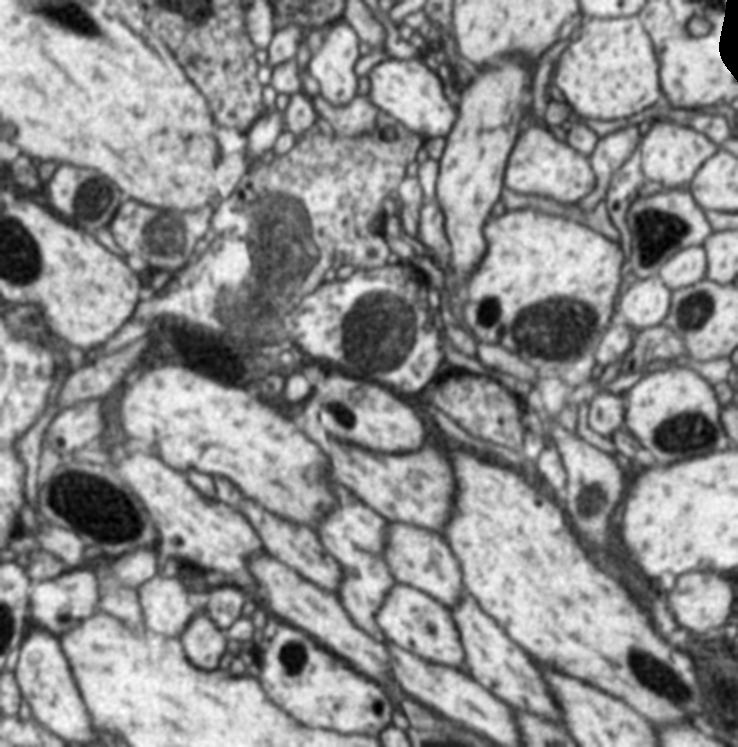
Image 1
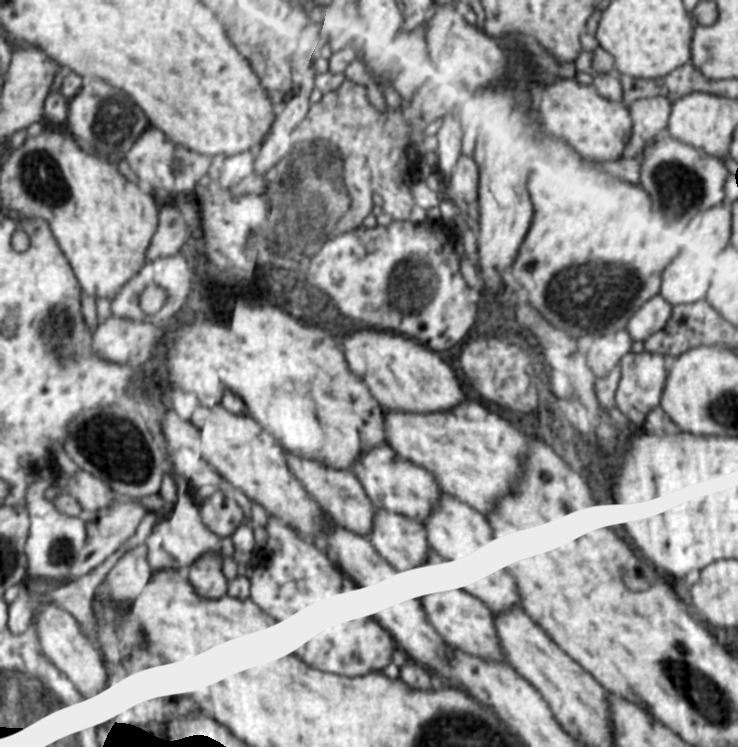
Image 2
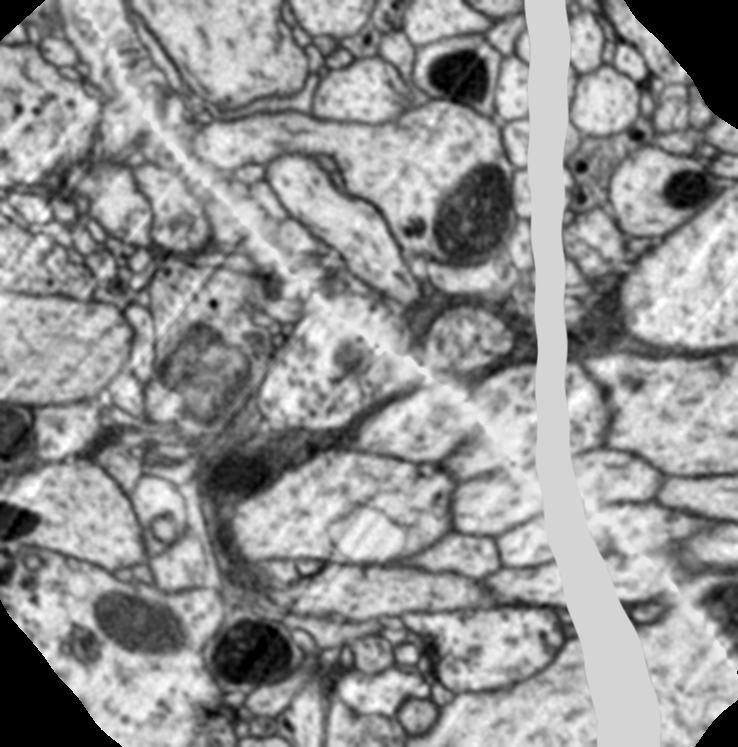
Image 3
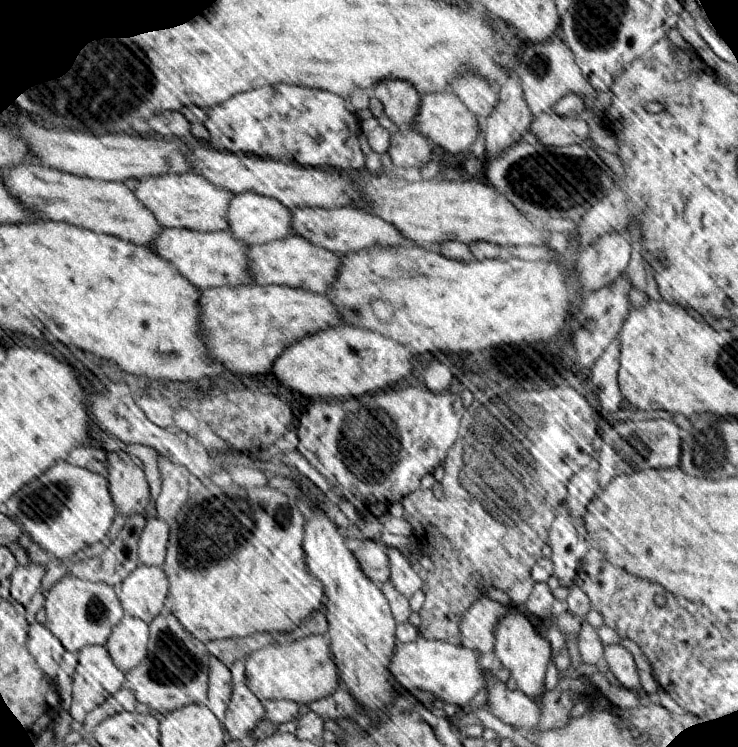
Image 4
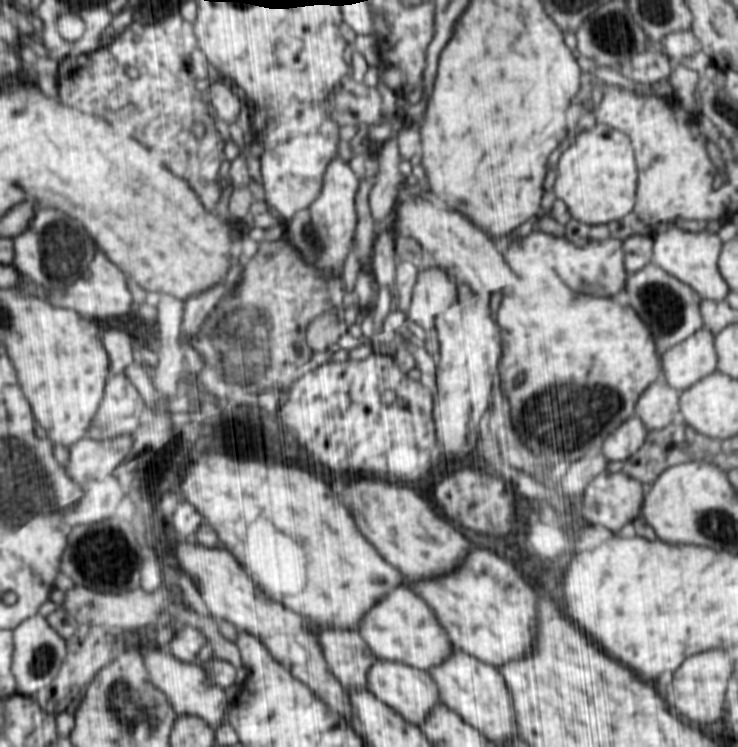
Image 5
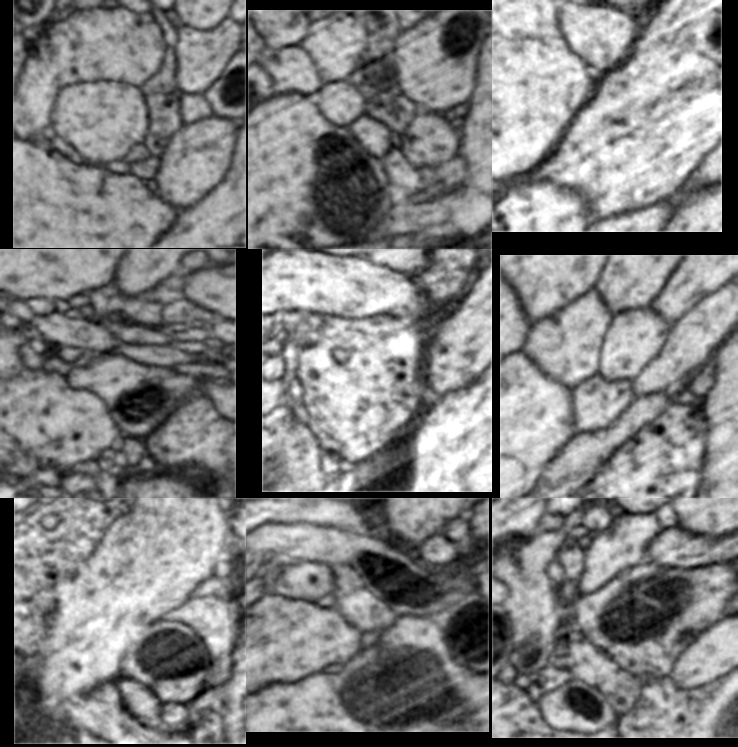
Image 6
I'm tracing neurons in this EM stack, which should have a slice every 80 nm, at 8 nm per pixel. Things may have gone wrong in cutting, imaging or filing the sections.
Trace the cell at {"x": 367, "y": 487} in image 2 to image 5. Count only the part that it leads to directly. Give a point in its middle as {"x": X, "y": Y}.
{"x": 401, "y": 627}

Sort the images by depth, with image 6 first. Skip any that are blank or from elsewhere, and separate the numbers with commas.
6, 5, 3, 2, 4, 1

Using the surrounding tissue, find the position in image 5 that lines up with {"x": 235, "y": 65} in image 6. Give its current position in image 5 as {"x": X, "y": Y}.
{"x": 681, "y": 293}

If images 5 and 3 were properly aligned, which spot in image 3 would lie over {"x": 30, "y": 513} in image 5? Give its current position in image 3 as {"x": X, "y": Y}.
{"x": 175, "y": 641}

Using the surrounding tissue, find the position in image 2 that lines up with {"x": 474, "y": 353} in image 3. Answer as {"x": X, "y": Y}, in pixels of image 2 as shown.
{"x": 493, "y": 385}

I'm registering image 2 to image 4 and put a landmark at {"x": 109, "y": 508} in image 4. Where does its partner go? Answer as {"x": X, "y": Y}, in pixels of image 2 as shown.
{"x": 671, "y": 371}

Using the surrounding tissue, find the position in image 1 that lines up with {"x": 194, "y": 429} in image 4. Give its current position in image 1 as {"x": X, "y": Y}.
{"x": 525, "y": 427}

